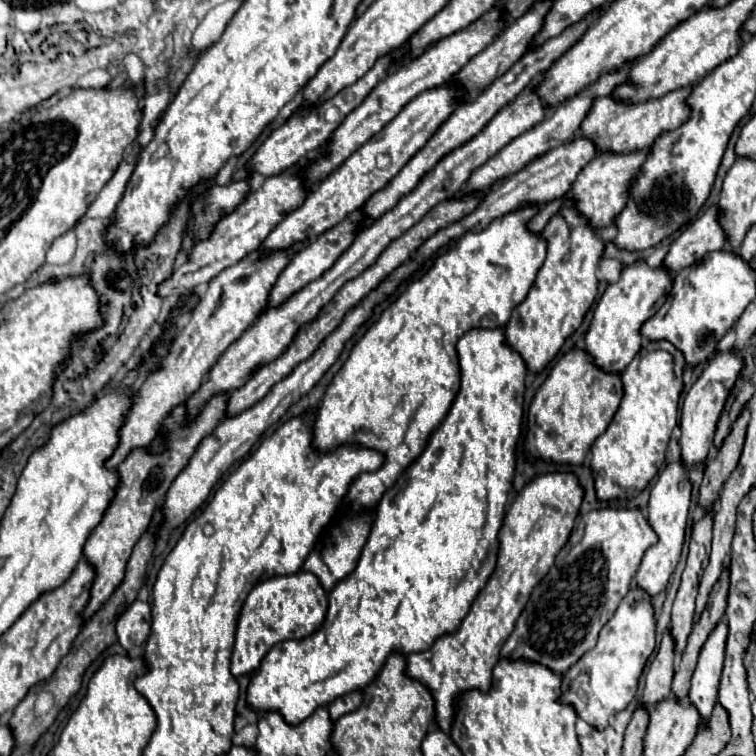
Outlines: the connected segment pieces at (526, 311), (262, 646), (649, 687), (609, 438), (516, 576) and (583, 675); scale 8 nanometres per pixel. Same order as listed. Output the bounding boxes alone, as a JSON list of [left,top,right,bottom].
[[505,203,603,373],[231,571,327,677],[641,629,675,707],[591,341,683,501],[405,473,583,735],[559,587,655,729]]

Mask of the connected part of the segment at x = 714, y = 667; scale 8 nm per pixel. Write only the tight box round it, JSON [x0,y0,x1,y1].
[689,619,727,719]

